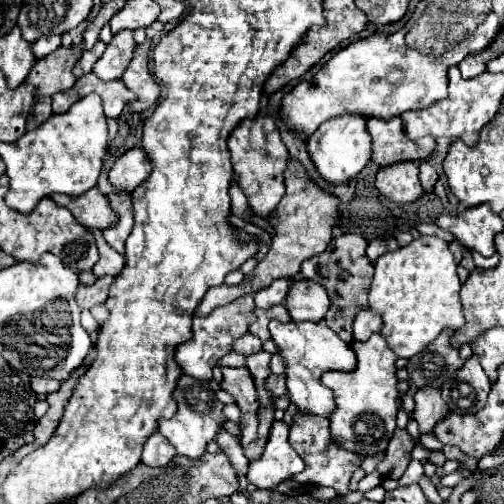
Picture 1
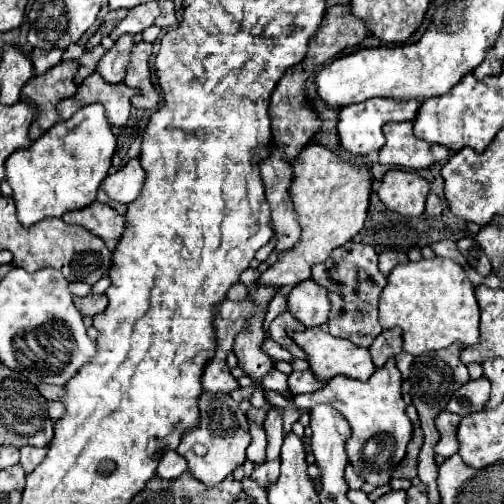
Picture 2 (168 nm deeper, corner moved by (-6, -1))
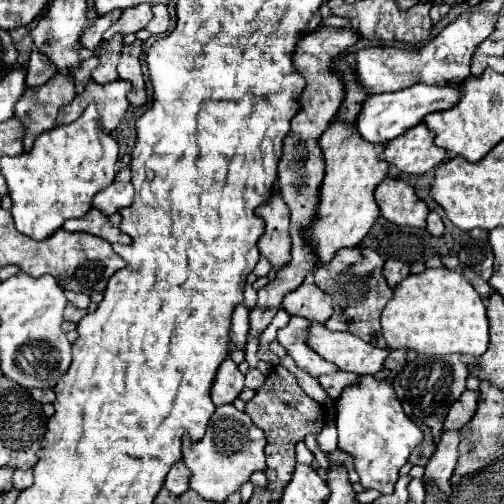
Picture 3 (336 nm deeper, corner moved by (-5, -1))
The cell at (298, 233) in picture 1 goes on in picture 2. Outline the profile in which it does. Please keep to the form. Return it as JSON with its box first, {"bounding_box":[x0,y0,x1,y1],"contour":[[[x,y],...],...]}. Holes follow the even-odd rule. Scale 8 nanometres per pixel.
{"bounding_box":[258,143,372,287],"contour":[[[310,143],[292,167],[294,181],[290,187],[290,195],[298,211],[298,225],[302,229],[302,235],[292,249],[282,251],[278,261],[260,275],[258,285],[294,287],[310,279],[310,267],[326,261],[336,247],[352,241],[352,237],[358,235],[364,227],[368,215],[372,187],[372,173],[368,169],[344,161],[340,155],[318,143]]]}

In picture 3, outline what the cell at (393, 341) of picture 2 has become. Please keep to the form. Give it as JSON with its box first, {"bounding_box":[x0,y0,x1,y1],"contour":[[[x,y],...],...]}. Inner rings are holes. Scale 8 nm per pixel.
{"bounding_box":[377,349,407,379],"contour":[[[393,349],[393,351],[389,351],[385,367],[383,367],[383,371],[377,373],[377,379],[385,379],[385,377],[393,379],[403,369],[405,359],[407,359],[407,351],[405,349]]]}

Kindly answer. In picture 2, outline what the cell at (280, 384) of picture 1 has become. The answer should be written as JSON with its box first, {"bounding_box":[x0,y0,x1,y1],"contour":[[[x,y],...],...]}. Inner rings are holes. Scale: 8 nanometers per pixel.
{"bounding_box":[288,369,322,393],"contour":[[[306,369],[306,371],[292,371],[288,377],[288,387],[292,393],[312,393],[322,389],[322,383],[316,379],[312,369]]]}

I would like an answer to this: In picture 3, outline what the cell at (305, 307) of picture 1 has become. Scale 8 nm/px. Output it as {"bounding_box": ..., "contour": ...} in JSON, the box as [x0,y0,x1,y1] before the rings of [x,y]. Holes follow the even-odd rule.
{"bounding_box":[283,283,333,323],"contour":[[[315,283],[301,285],[299,289],[287,293],[283,299],[283,309],[289,315],[305,317],[317,323],[325,323],[333,313],[331,297],[327,297],[327,293],[323,293]]]}

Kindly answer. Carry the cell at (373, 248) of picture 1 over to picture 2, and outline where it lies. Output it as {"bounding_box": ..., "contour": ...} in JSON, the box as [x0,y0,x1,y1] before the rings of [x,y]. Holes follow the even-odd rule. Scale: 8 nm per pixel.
{"bounding_box":[380,251,400,277],"contour":[[[382,251],[380,253],[380,271],[388,277],[390,271],[400,263],[398,259],[398,251]]]}

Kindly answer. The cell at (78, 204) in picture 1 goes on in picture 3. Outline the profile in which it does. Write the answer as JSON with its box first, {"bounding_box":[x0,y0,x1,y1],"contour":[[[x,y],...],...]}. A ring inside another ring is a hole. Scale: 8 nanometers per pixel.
{"bounding_box":[63,209,131,243],"contour":[[[89,209],[87,215],[79,219],[67,219],[63,223],[63,229],[67,231],[87,231],[91,235],[97,235],[109,243],[131,243],[129,235],[125,235],[119,227],[113,227],[109,217],[99,213],[99,209]]]}

